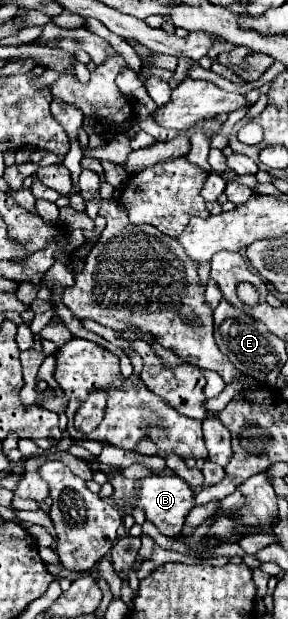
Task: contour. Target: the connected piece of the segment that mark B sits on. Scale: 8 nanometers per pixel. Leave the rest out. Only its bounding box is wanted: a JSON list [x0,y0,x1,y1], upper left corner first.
[139,475,195,537]

